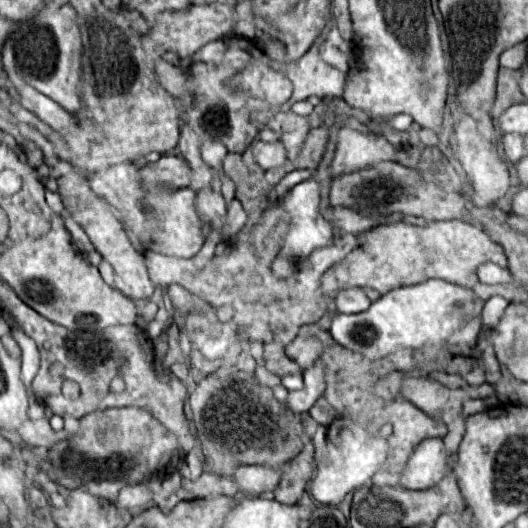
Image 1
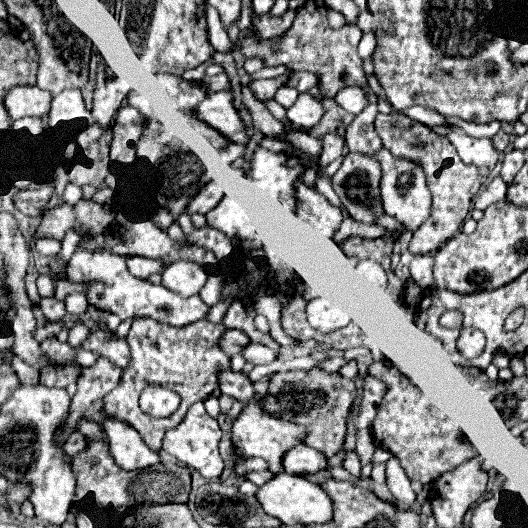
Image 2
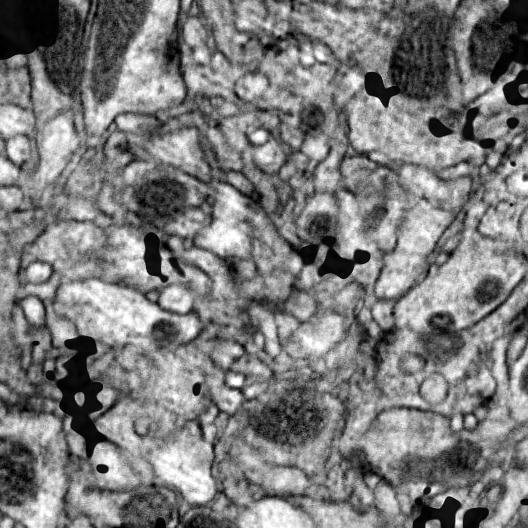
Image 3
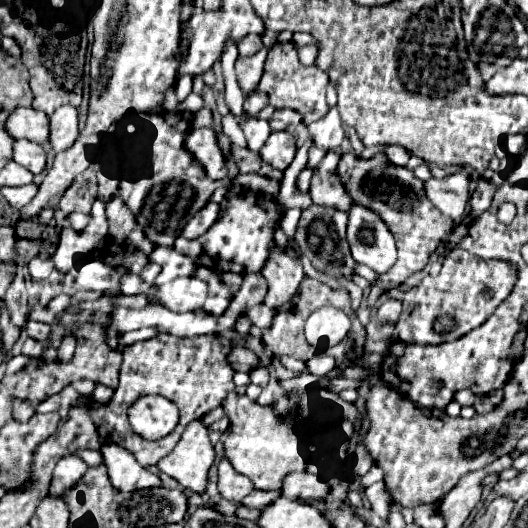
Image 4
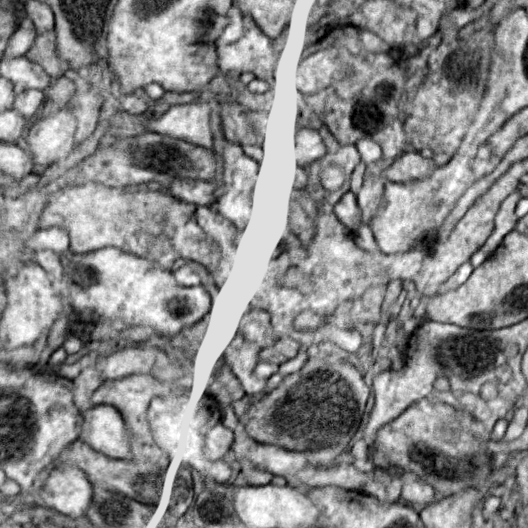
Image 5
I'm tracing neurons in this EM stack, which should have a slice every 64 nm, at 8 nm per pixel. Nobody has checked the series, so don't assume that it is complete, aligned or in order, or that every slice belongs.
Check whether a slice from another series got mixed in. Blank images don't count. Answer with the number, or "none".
none

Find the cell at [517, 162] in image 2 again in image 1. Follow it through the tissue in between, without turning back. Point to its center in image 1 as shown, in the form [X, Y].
[50, 277]

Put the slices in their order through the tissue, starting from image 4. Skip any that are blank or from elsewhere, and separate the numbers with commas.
4, 2, 3, 1, 5

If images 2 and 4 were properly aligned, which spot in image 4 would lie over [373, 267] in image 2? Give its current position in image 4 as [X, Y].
[336, 312]

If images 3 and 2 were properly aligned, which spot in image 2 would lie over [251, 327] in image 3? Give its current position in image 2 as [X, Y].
[252, 311]

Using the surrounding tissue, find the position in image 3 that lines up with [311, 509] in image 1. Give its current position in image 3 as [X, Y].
[216, 509]

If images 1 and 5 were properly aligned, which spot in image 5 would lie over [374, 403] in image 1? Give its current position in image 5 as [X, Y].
[169, 376]

